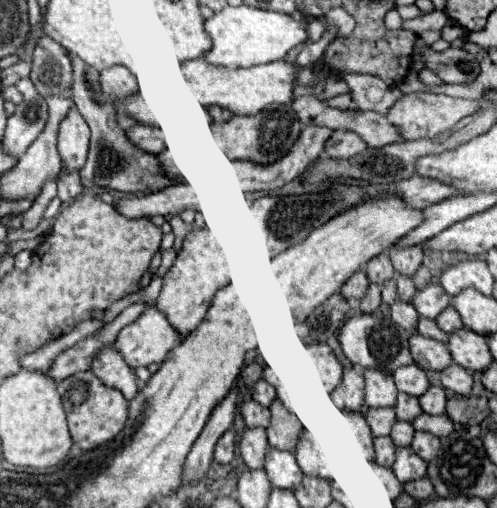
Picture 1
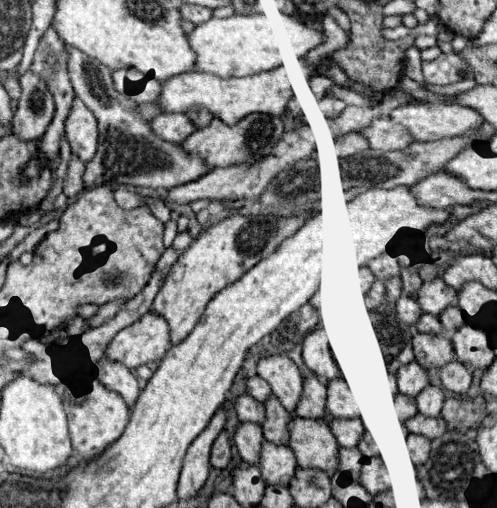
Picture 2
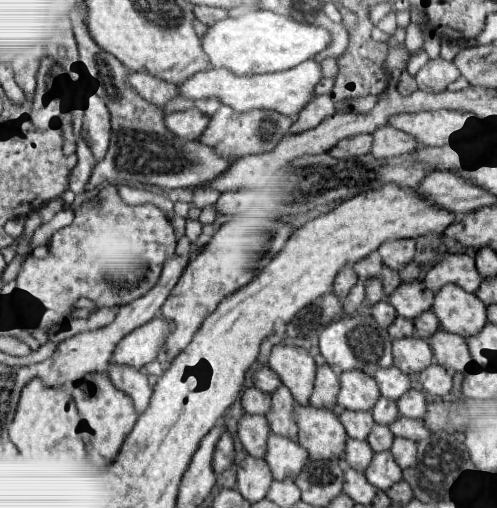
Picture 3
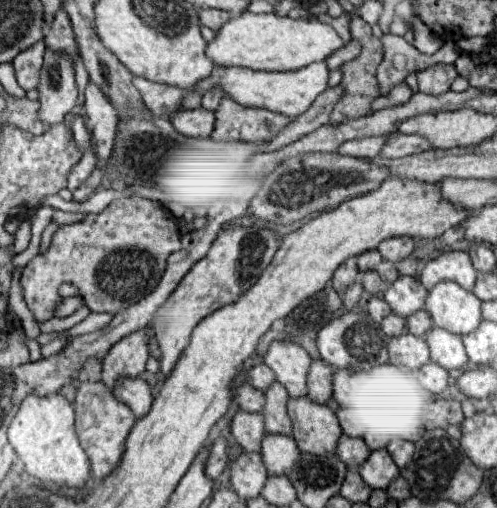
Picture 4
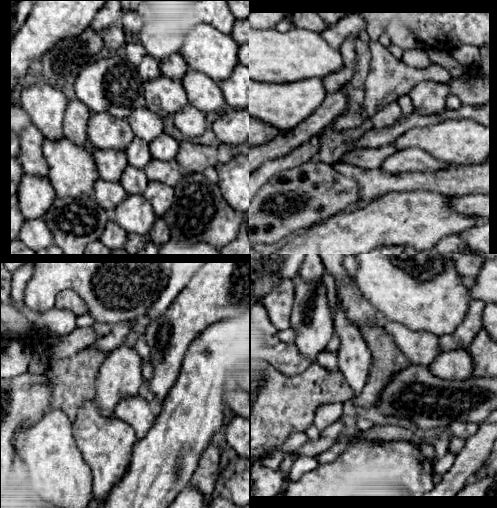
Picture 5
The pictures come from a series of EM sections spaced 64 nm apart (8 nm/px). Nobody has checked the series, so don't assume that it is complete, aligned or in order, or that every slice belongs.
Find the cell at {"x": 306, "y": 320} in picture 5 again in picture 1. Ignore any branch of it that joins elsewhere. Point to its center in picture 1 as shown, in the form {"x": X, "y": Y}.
{"x": 27, "y": 125}

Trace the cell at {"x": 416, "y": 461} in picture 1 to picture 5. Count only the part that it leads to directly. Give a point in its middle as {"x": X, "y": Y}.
{"x": 135, "y": 215}

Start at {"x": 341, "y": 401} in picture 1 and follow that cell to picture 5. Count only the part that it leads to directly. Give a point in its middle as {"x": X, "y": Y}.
{"x": 76, "y": 121}

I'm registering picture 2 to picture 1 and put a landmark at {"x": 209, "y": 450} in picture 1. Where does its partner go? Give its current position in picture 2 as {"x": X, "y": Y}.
{"x": 210, "y": 448}

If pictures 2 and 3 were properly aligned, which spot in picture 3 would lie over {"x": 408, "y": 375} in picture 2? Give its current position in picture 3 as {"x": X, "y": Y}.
{"x": 391, "y": 381}

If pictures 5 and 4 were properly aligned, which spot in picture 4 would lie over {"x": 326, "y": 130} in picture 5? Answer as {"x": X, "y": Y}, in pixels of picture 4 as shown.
{"x": 335, "y": 117}

